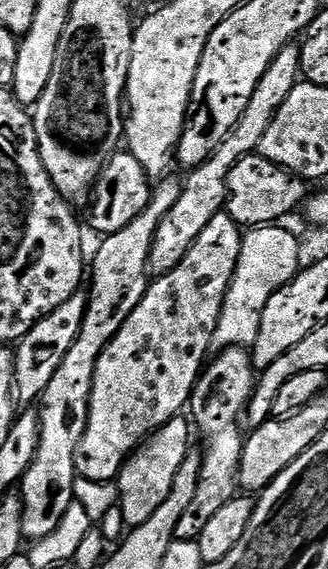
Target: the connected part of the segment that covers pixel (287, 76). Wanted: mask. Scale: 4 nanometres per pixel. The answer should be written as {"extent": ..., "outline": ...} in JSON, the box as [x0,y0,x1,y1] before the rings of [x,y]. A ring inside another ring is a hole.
{"extent":[149,44,302,276],"outline":[[[294,44],[285,46],[276,56],[276,60],[272,60],[272,64],[268,66],[268,72],[264,72],[264,76],[260,78],[260,84],[252,94],[248,108],[244,108],[244,116],[240,116],[236,128],[232,128],[230,135],[220,144],[220,148],[216,148],[216,152],[208,161],[193,167],[187,173],[190,175],[185,175],[180,200],[174,205],[174,211],[162,221],[162,227],[158,229],[154,239],[154,253],[150,255],[149,269],[155,275],[161,276],[172,272],[172,268],[176,268],[176,264],[180,264],[180,260],[188,256],[188,248],[196,244],[196,236],[204,232],[204,227],[212,221],[212,216],[223,213],[226,205],[228,172],[236,168],[241,158],[258,150],[260,140],[264,140],[264,132],[268,132],[268,124],[272,124],[284,100],[288,100],[292,88],[298,85],[301,73],[302,60],[299,47]]]}

